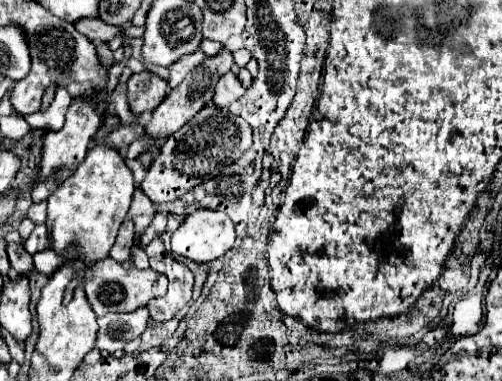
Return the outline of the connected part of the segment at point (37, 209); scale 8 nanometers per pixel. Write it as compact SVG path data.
M46 201L34 203L34 205L28 209L28 219L32 219L34 223L46 223Z

